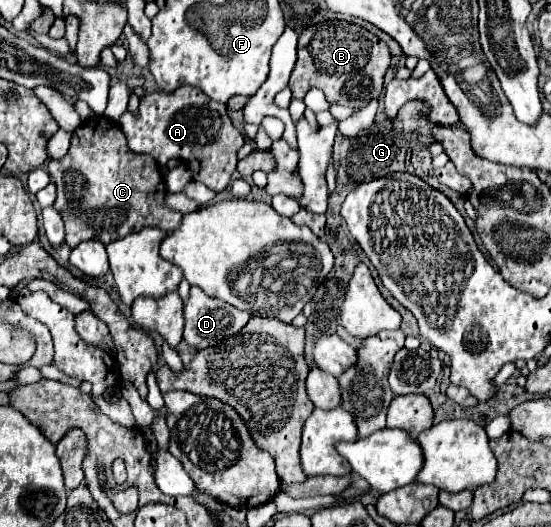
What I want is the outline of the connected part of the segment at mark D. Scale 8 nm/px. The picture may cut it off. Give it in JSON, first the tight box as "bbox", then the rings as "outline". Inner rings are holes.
{"bbox":[183,286,251,350],"outline":[[[191,286],[191,296],[183,308],[185,312],[185,332],[183,332],[183,340],[193,348],[193,350],[203,350],[209,346],[217,346],[223,340],[227,340],[229,336],[237,334],[251,318],[249,312],[243,312],[219,298],[211,298],[205,292],[201,292],[201,288]],[[201,302],[201,304],[197,304]]]}

